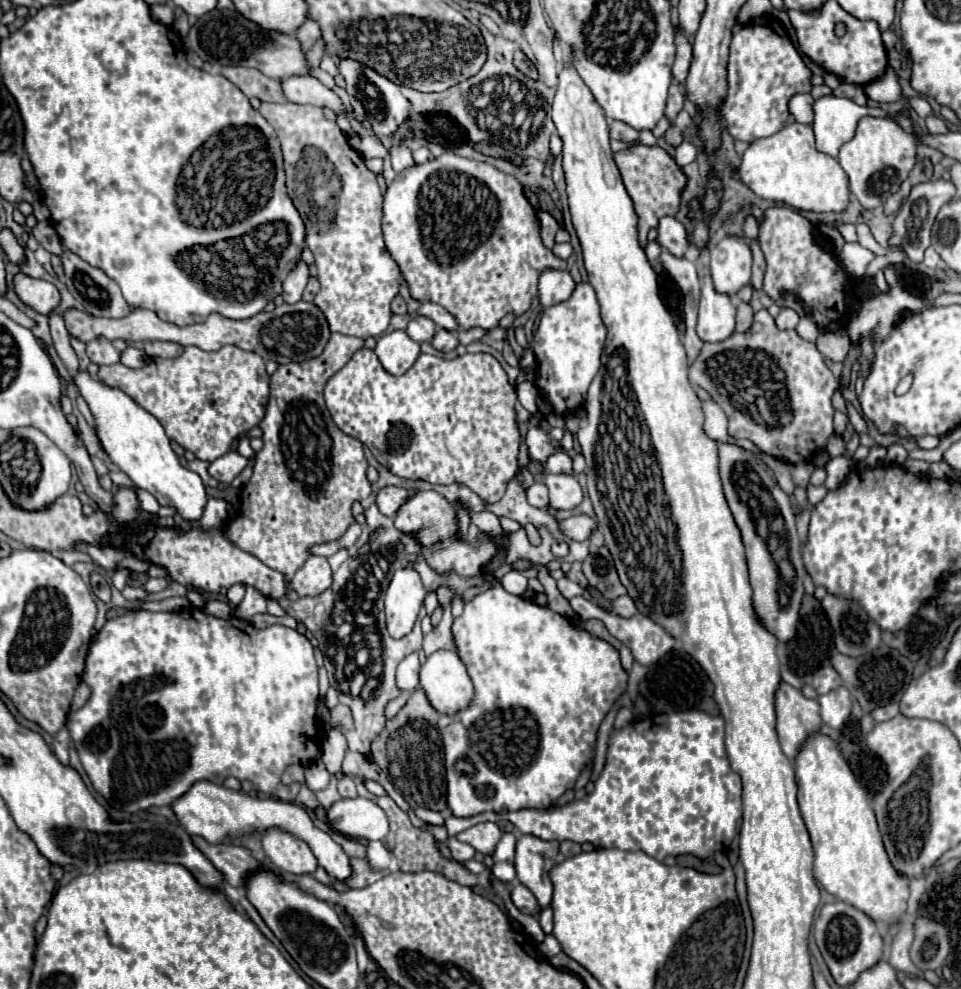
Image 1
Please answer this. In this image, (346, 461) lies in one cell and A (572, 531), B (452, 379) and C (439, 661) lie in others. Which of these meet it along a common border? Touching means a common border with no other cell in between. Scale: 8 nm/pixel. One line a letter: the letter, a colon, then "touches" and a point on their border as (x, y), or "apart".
A: apart
B: touches (326, 405)
C: apart

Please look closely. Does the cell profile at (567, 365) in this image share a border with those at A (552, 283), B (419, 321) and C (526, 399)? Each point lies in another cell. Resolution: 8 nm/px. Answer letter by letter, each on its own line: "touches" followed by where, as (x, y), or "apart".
A: touches (562, 301)
B: apart
C: touches (538, 388)

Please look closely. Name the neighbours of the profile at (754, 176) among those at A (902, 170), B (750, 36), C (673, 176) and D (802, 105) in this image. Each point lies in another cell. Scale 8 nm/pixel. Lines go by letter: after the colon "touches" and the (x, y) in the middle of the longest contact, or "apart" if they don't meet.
A: touches (843, 171)
B: touches (772, 133)
C: apart
D: touches (802, 123)

